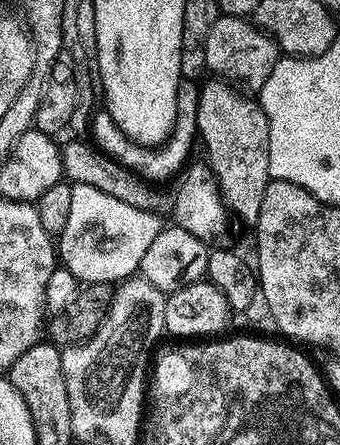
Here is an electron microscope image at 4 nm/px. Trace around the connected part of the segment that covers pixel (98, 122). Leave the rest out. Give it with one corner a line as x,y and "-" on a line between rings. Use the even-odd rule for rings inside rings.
183,79
182,83
178,85
176,122
172,126
165,144
161,146
141,144
132,138
128,138
128,134
124,134
124,130
120,130
120,126
116,126
116,122
112,122
112,118
105,114
98,114
93,117
90,121
89,135
101,152
105,152
106,155
111,156
116,163
123,164
125,168
131,168
136,175
141,176
147,182
158,182
154,180
162,180
165,176
172,175
173,172
179,171
178,173
181,173
184,165
191,159
191,157
189,158
190,151
193,150
194,144
196,148
196,141
199,139
199,91
199,85
193,80

